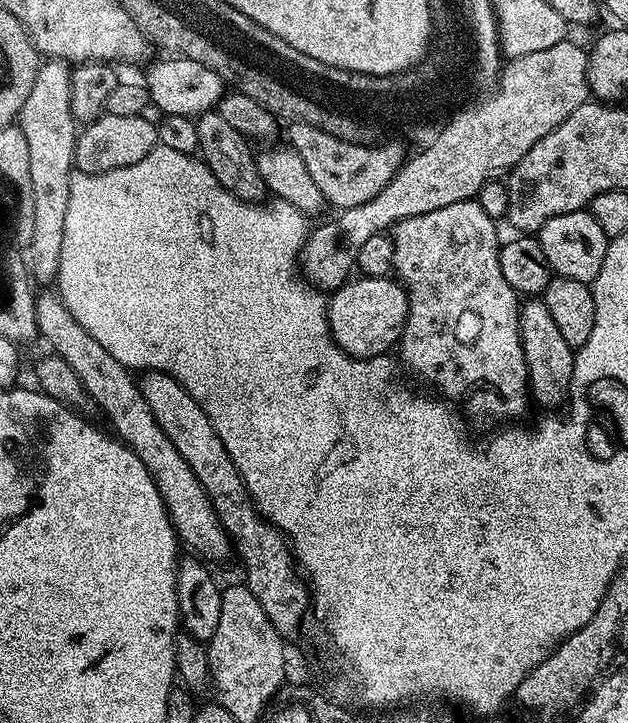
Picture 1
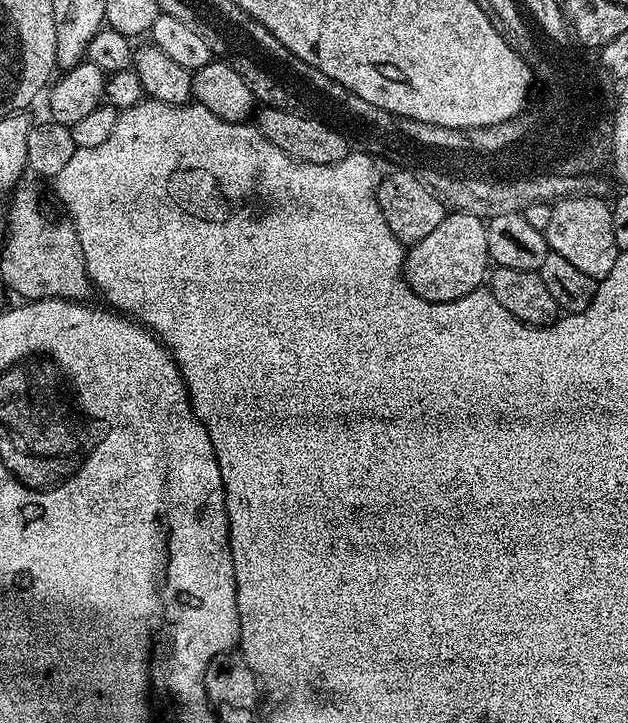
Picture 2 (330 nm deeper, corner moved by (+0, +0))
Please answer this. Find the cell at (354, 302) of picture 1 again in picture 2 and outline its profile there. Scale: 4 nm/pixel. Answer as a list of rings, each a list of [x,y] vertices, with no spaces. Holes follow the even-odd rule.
[[[449,211],[422,242],[411,245],[404,257],[404,277],[426,302],[454,302],[485,283],[490,272],[485,221],[474,214]]]

